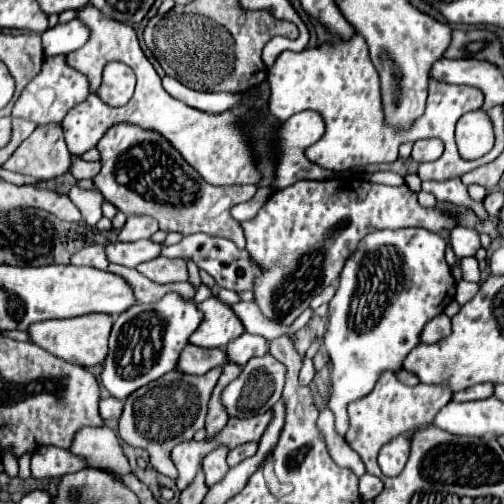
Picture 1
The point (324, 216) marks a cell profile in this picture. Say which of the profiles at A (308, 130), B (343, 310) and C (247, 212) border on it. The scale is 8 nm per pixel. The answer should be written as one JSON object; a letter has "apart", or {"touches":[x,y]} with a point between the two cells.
{"A":{"touches":[302,180]},"B":{"touches":[383,229]},"C":{"touches":[259,209]}}

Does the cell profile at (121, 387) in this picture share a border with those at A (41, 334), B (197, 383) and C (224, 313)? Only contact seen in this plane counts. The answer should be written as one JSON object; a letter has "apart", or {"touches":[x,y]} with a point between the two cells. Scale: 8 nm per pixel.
{"A":{"touches":[108,341]},"B":{"touches":[149,382]},"C":{"touches":[199,323]}}

